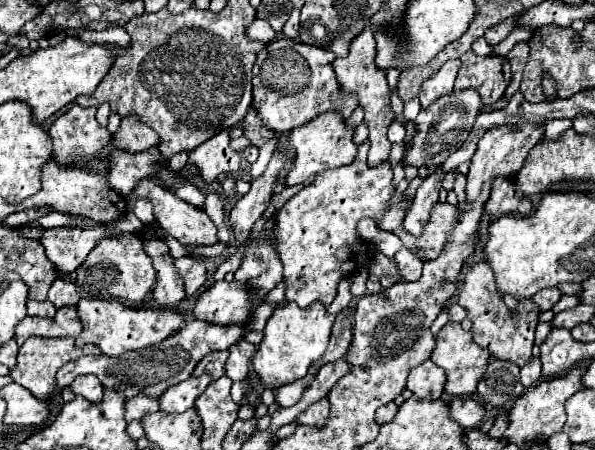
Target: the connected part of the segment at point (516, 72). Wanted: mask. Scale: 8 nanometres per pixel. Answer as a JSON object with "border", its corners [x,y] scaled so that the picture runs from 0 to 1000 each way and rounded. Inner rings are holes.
{"border":[[[877,91],[871,104],[864,104],[854,122],[850,122],[850,131],[857,136],[857,144],[861,144],[861,184],[857,184],[857,193],[850,198],[850,207],[847,207],[847,224],[857,224],[857,216],[871,202],[871,193],[874,193],[874,180],[877,180],[877,162],[881,162],[881,149],[884,149],[884,140],[887,140],[887,127],[891,127],[891,104],[887,104],[887,96],[884,91]]]}

